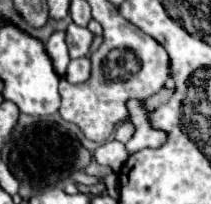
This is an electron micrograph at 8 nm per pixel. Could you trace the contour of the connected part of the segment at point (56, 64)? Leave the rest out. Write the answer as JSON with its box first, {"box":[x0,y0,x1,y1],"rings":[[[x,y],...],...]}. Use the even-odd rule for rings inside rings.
{"box":[45,31,71,77],"rings":[[[57,31],[51,35],[51,39],[45,43],[45,53],[49,55],[51,63],[53,63],[53,71],[57,71],[59,77],[65,75],[65,69],[71,61],[69,53],[67,53],[67,45],[65,45],[65,33]]]}

